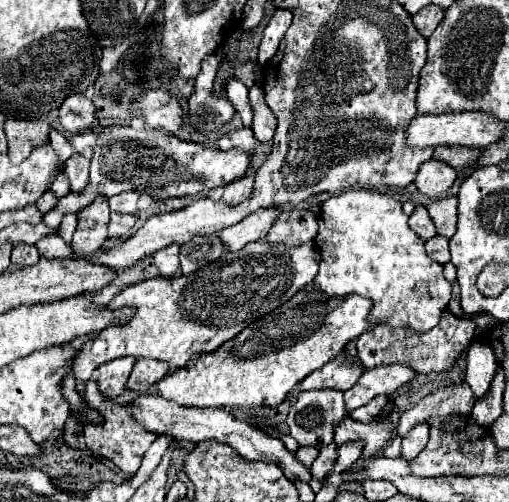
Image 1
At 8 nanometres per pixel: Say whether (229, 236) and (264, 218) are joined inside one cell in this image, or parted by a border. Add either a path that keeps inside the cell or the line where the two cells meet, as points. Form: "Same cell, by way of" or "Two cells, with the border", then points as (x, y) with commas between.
Same cell, by way of (248, 229)

